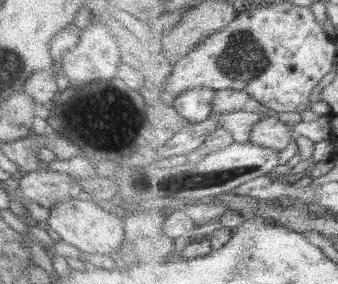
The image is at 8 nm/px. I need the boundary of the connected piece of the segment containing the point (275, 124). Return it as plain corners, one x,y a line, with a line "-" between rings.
276,114
268,115
257,123
251,133
252,143
278,151
286,149
293,138
295,138
295,133
292,127
280,121

